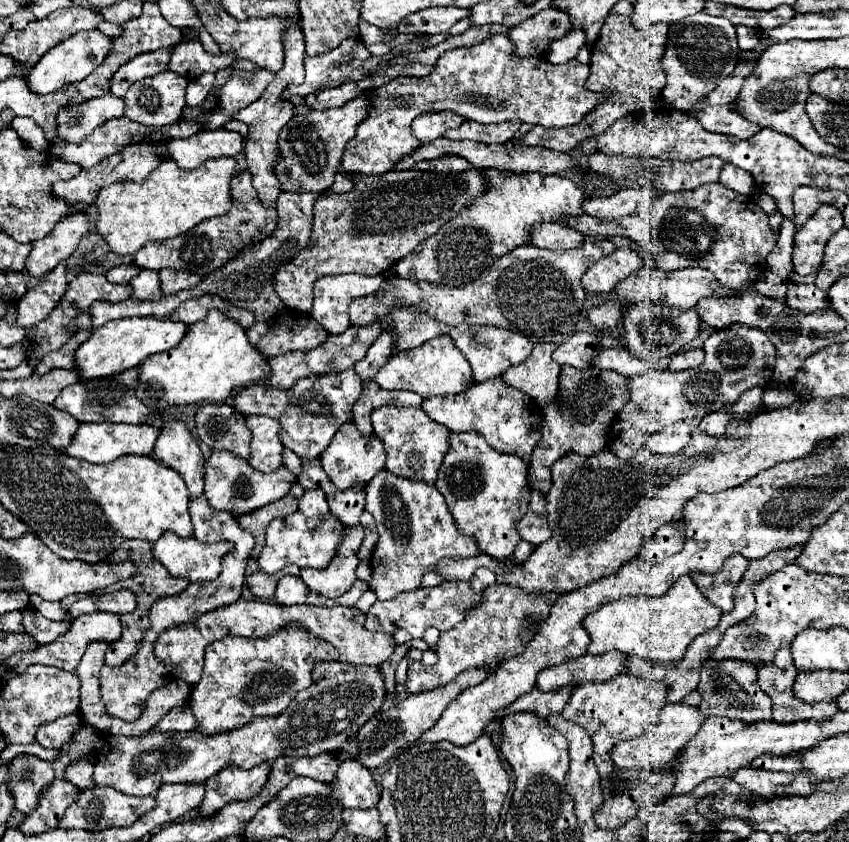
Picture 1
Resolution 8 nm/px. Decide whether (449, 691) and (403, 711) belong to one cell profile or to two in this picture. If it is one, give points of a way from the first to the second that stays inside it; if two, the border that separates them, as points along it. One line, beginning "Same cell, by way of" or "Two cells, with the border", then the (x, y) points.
Same cell, by way of (427, 700)

